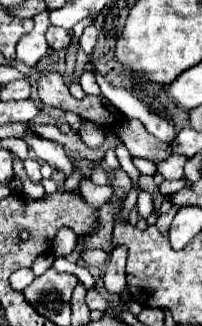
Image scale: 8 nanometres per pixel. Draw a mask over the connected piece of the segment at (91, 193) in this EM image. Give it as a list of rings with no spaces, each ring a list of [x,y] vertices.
[[[86,178],[86,180],[80,184],[78,192],[86,198],[88,204],[100,208],[102,204],[106,204],[106,202],[112,198],[112,192],[114,192],[114,190],[112,190],[112,186],[96,186],[96,184],[92,184],[90,178]]]

